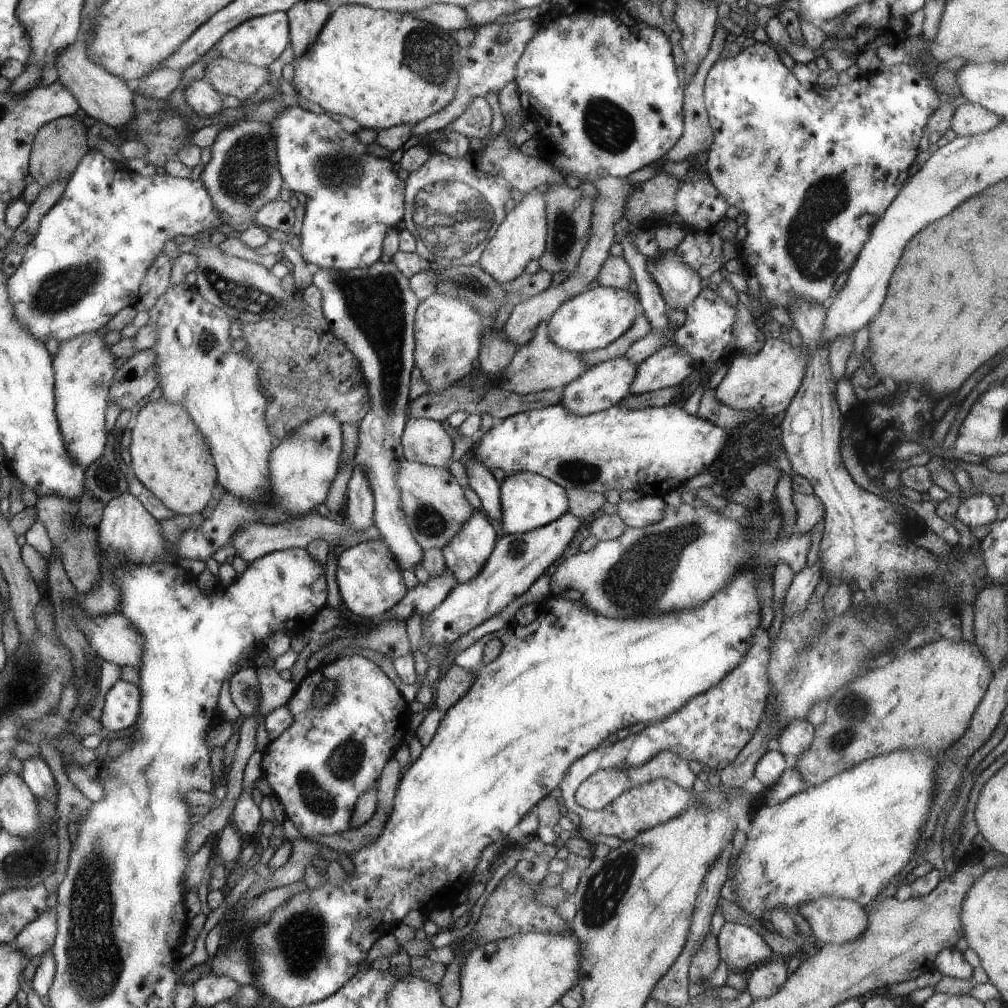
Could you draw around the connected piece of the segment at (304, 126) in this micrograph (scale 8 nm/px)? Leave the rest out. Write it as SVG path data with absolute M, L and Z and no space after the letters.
M287 106L270 124L284 187L308 198L297 248L304 262L317 268L346 271L366 269L381 261L384 237L390 230L400 232L398 226L404 214L404 180L396 176L394 163L390 159L378 160L376 156L370 156L366 152L368 148L355 134L346 132L327 114L316 115L298 106Z

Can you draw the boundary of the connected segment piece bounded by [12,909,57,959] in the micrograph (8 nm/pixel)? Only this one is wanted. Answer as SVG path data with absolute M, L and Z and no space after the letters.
M48 909L34 923L28 924L12 944L15 944L16 950L31 959L41 956L54 945L56 932L56 910Z

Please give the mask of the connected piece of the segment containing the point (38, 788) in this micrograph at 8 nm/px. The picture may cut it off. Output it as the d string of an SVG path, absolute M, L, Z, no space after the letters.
M28 758L22 761L22 772L20 777L27 782L28 788L35 794L35 798L39 800L50 800L54 802L58 800L58 784L48 764L40 758Z

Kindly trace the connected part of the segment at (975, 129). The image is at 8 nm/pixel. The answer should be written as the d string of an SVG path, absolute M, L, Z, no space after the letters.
M962 101L954 112L950 128L956 132L956 136L974 136L974 134L993 130L1003 121L1002 116L990 112L988 108L984 108L980 104Z

